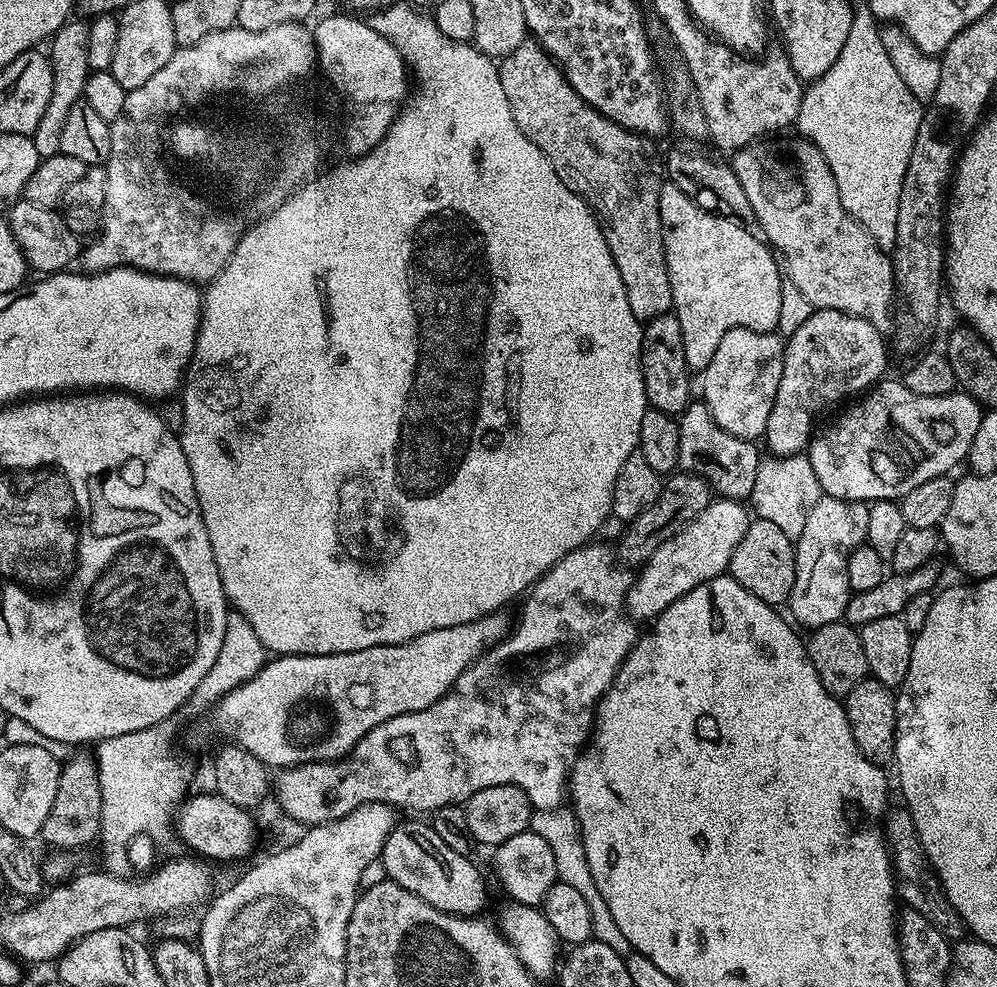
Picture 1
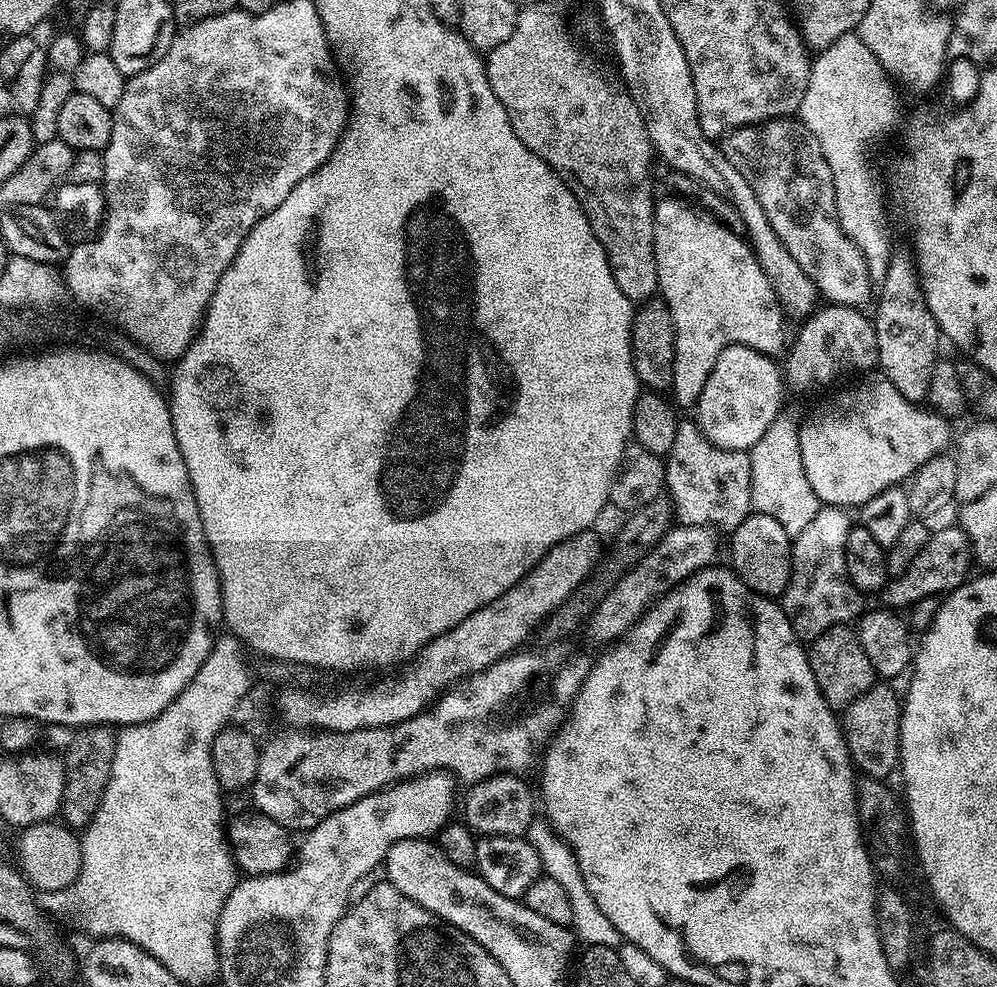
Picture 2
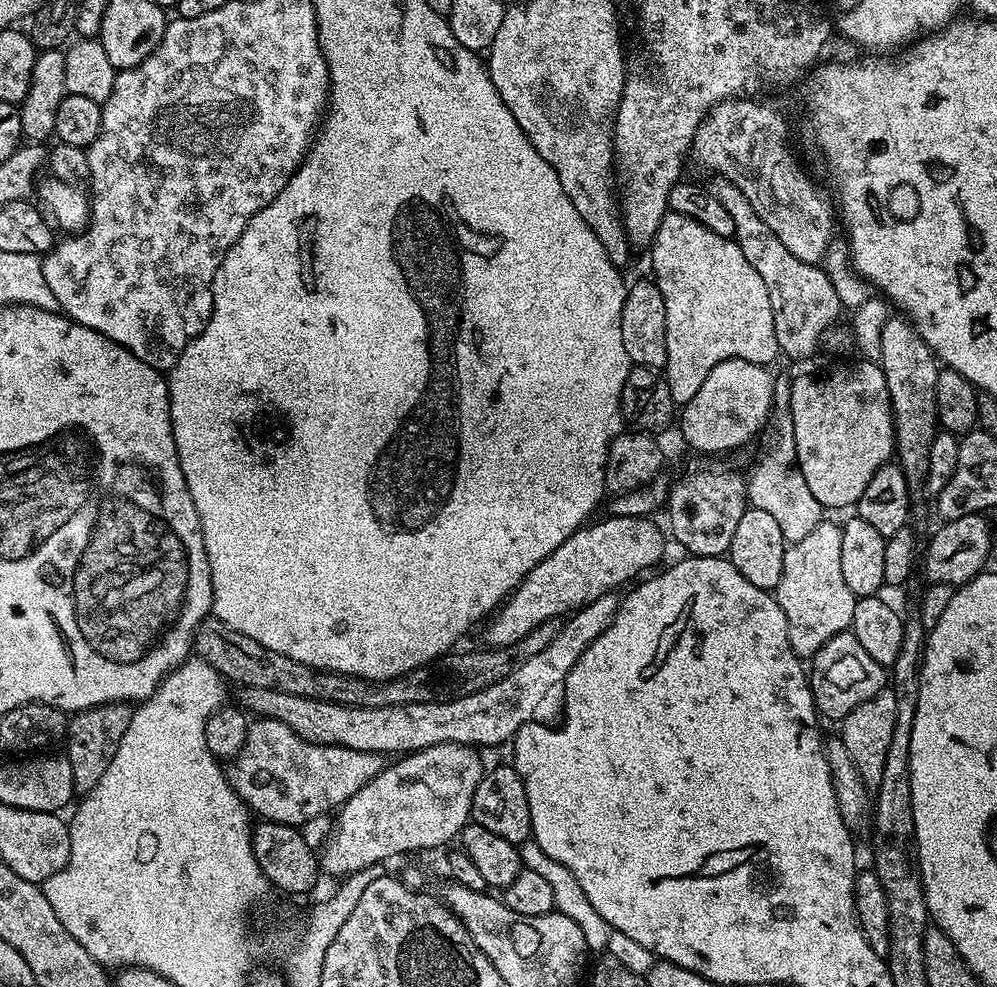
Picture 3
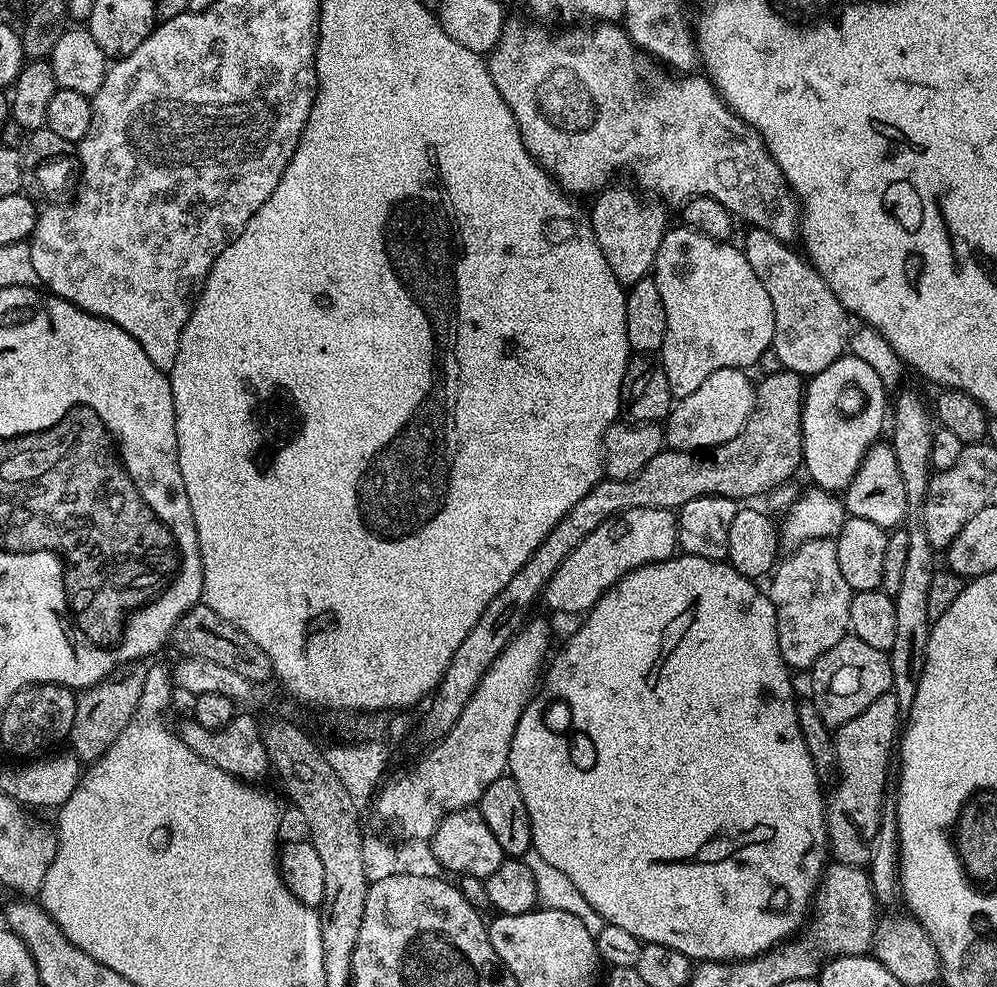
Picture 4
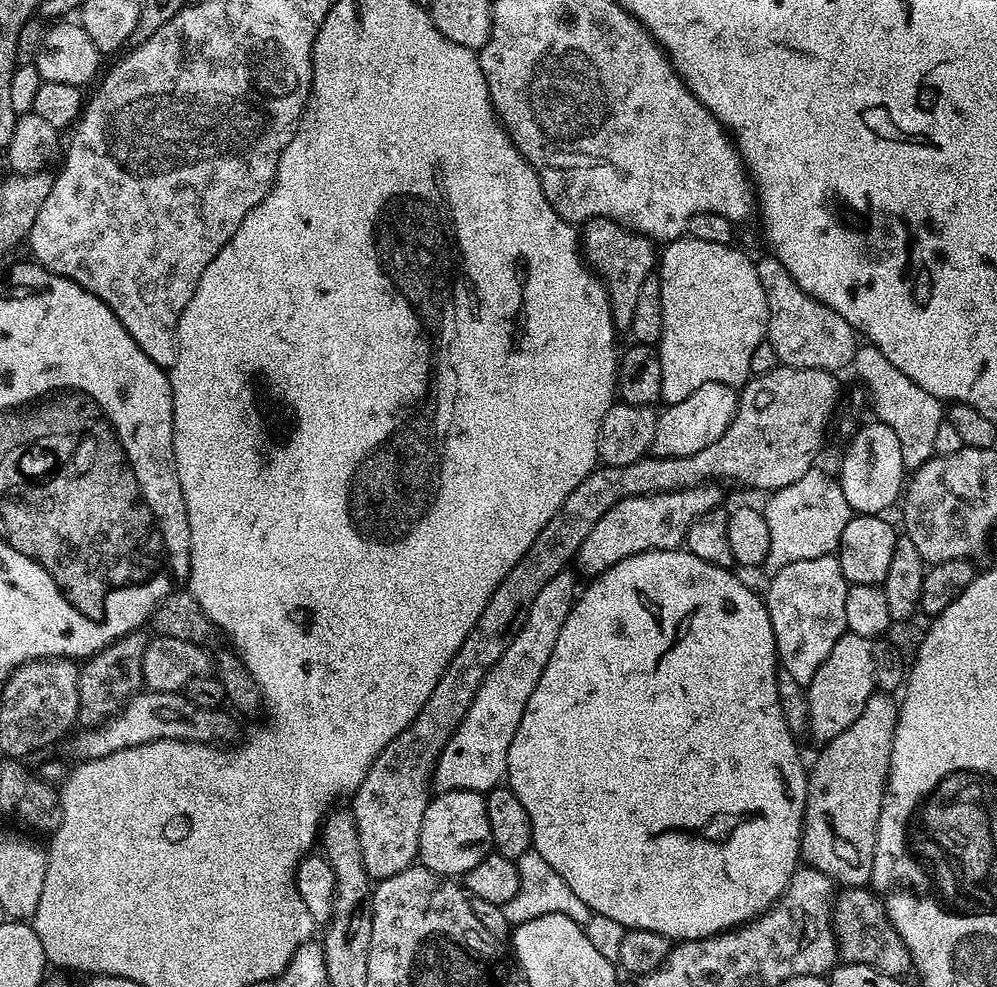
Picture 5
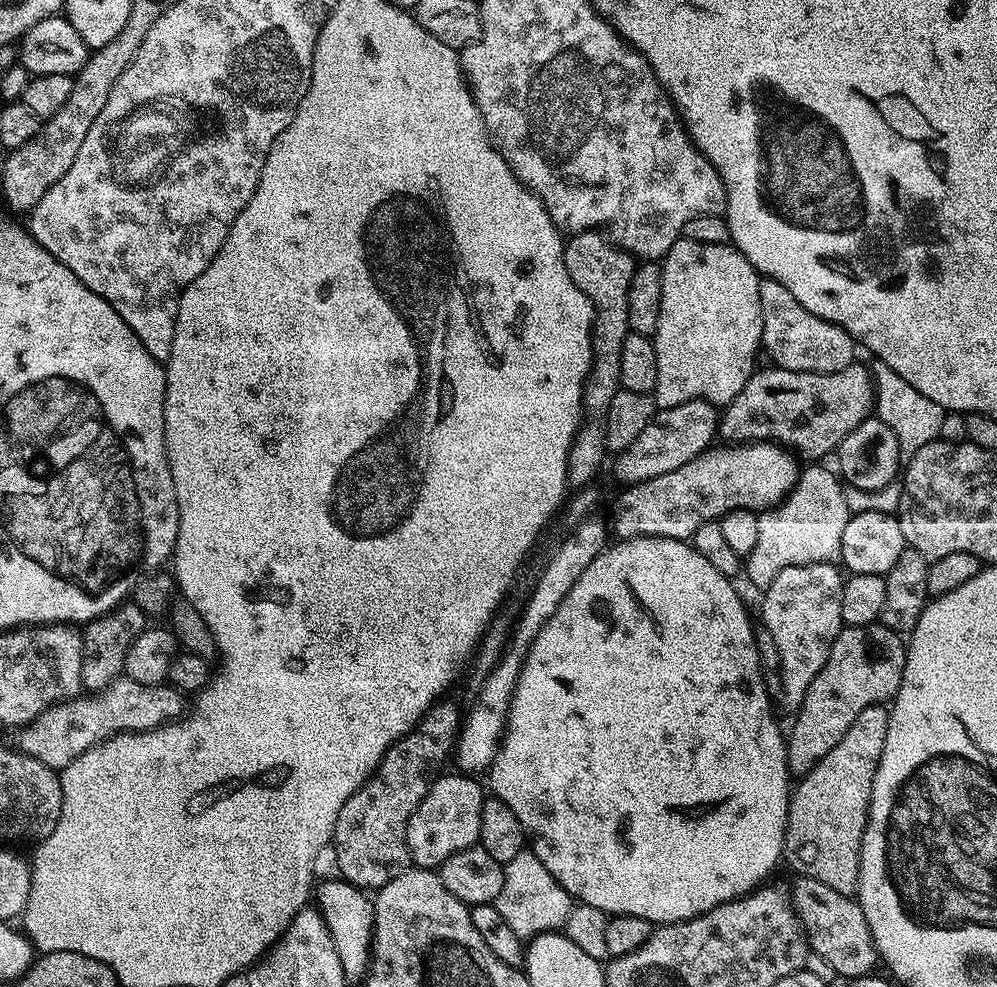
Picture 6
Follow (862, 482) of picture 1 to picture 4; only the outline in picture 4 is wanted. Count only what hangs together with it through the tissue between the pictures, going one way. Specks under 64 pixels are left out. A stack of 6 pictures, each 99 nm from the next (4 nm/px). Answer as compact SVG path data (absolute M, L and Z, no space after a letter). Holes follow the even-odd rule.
M851 354L839 356L826 370L818 370L818 374L807 377L804 385L804 404L802 405L802 461L803 471L815 487L823 492L843 493L850 486L858 466L862 466L862 458L870 450L870 446L881 439L880 431L886 428L886 408L884 412L884 393L886 387L878 373L867 362L862 362Z

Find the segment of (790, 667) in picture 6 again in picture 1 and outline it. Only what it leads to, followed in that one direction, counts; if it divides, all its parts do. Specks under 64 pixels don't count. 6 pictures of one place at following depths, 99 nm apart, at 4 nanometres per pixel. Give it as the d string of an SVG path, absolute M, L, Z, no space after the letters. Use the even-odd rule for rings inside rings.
M823 495L810 511L801 536L794 541L794 590L786 605L787 611L792 611L791 619L801 629L815 630L844 620L844 611L850 595L846 562L849 554L867 541L866 526L870 526L870 514L868 504L863 500L843 500Z

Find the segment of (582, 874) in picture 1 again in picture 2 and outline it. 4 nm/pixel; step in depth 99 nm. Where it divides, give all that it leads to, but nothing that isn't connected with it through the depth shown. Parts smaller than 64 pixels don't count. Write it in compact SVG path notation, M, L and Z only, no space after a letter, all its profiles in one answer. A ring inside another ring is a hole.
M533 818L526 838L538 854L543 875L554 878L554 882L560 883L563 892L566 893L572 915L570 928L575 939L584 946L593 944L594 946L619 949L622 943L621 934L614 926L614 922L610 922L610 918L606 918L606 914L602 914L602 910L598 910L598 902L594 902L593 896L590 895L590 890L586 886L586 878L582 878L582 870L578 870L576 856L572 853L572 847L568 841L563 840L544 818Z

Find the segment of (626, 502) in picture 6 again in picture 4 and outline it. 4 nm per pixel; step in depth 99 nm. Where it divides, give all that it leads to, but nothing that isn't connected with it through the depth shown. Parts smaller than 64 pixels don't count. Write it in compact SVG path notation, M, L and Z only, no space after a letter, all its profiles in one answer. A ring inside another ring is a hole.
M635 508L619 512L611 520L602 522L602 526L598 526L598 530L594 530L594 534L590 534L590 538L586 538L578 546L574 546L570 558L566 558L566 562L562 562L562 566L558 566L558 570L554 570L550 582L544 587L542 593L543 603L548 603L556 612L586 614L596 605L598 598L602 598L602 594L609 588L613 588L627 572L641 568L643 564L657 564L663 560L672 559L678 552L676 517L677 513L671 508Z

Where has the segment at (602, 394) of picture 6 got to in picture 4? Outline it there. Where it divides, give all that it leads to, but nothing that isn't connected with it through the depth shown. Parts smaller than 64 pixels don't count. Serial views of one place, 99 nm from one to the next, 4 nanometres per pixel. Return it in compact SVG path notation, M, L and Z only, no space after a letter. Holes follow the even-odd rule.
M619 182L613 183L591 201L593 204L590 207L594 238L610 270L614 270L614 278L618 278L618 282L625 286L638 282L653 271L658 246L662 246L664 233L670 227L669 209L656 198L644 201L645 197L635 187L632 188Z

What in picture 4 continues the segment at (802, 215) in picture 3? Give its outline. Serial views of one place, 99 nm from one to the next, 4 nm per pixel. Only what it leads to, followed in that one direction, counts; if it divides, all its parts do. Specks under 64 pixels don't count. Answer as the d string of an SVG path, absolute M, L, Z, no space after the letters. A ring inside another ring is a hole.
M512 19L505 23L500 40L487 57L490 78L494 78L494 86L498 86L498 94L502 94L506 106L510 106L510 114L514 114L518 122L518 130L522 134L522 142L526 150L535 158L537 164L544 167L544 171L552 177L553 181L573 197L581 198L580 196L588 195L591 197L599 193L613 183L612 175L615 172L629 168L633 178L637 180L635 183L645 193L659 198L665 205L682 206L687 200L709 196L717 202L722 202L722 206L726 206L726 210L730 210L737 221L745 220L745 225L766 230L779 240L792 242L793 239L795 241L800 227L802 209L796 193L786 182L784 171L778 166L778 162L774 162L774 158L768 152L768 147L764 145L764 139L720 97L720 93L717 92L707 75L670 74L672 76L667 76L666 73L659 72L648 60L651 59L633 44L628 33L616 22L596 22L591 26L568 26L565 32L556 32L551 36L544 28L535 28L532 24L523 24L520 20Z

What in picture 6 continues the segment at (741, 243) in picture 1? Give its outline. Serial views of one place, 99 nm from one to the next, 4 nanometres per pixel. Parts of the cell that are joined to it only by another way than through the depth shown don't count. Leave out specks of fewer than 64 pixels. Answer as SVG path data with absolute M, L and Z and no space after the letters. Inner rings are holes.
M683 238L662 257L662 310L654 343L658 354L658 382L654 399L657 409L682 406L682 402L707 400L727 406L746 386L756 364L756 351L762 348L762 302L758 298L759 272L731 243L707 244Z

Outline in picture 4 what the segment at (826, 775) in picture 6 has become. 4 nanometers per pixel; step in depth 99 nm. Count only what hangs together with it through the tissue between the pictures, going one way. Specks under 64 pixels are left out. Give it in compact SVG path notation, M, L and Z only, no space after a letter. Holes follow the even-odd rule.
M891 692L874 698L858 718L850 718L843 726L835 729L836 742L836 779L826 796L824 822L828 826L828 847L831 855L841 864L864 866L871 858L871 847L878 834L880 820L886 807L884 791L888 788L888 763L893 763L894 749L902 732L902 713L895 696Z

